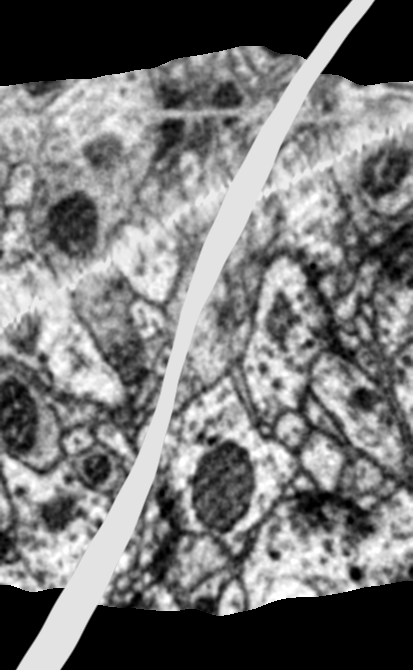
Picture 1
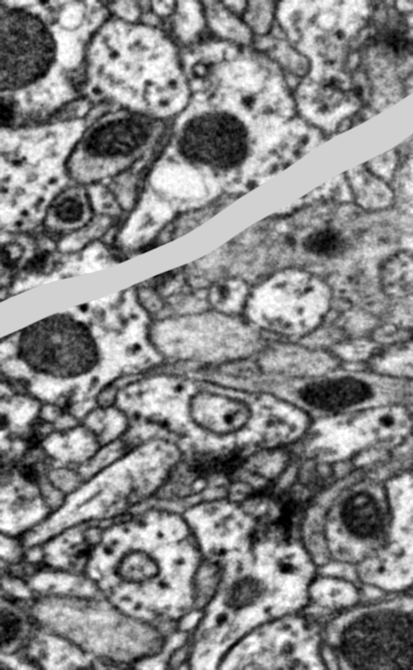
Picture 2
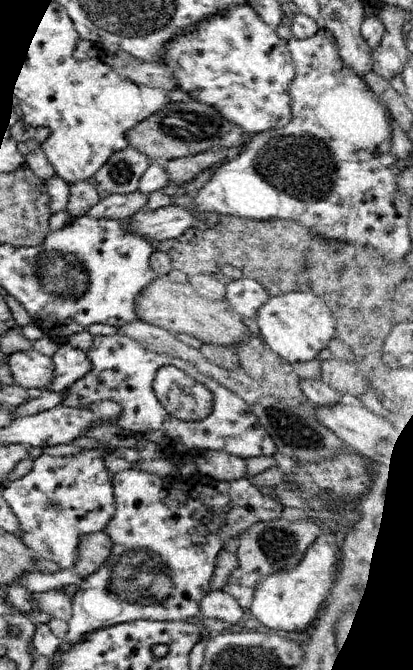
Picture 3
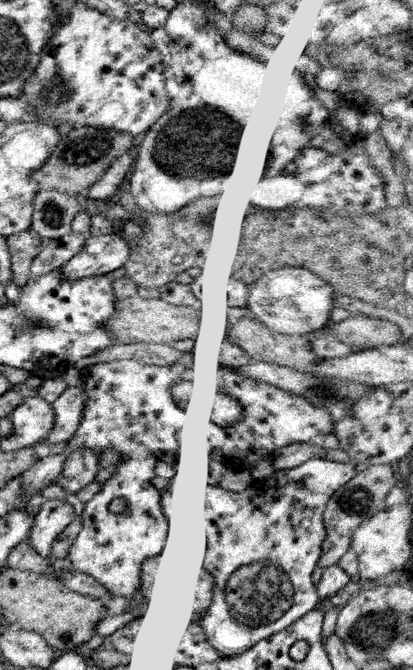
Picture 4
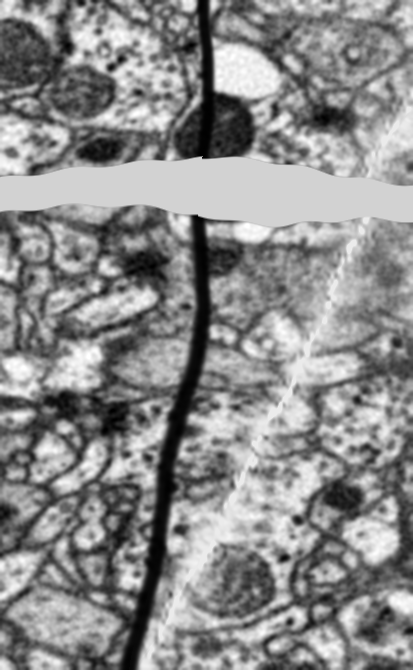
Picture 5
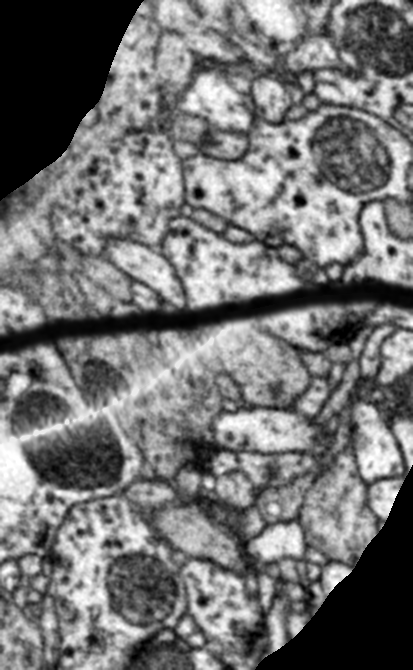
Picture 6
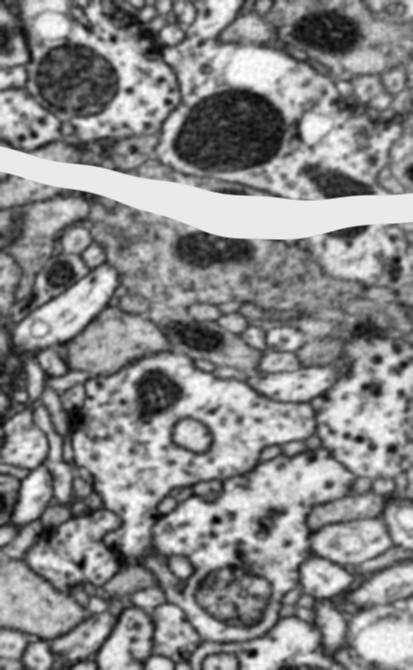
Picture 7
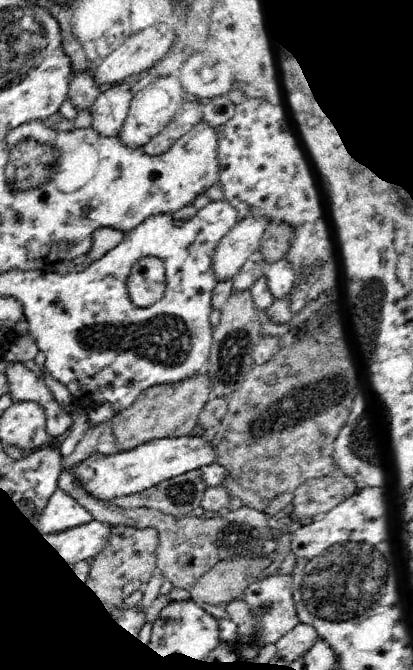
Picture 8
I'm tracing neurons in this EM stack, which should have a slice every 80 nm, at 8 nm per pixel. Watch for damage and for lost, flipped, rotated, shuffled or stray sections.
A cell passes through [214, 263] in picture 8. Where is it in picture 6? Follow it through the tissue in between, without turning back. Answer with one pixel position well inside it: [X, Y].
[140, 262]

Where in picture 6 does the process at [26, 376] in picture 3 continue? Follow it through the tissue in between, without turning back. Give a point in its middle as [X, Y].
[402, 351]

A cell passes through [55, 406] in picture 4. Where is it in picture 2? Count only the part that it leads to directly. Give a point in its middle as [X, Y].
[108, 424]

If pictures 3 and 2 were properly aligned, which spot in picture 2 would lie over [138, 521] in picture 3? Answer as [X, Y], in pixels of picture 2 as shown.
[221, 544]

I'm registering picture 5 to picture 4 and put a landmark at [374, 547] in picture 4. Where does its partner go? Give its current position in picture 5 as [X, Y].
[370, 547]

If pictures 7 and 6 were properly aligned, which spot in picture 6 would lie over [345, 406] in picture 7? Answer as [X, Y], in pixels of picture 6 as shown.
[140, 221]

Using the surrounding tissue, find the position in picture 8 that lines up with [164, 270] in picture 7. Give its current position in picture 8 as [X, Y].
[264, 409]

